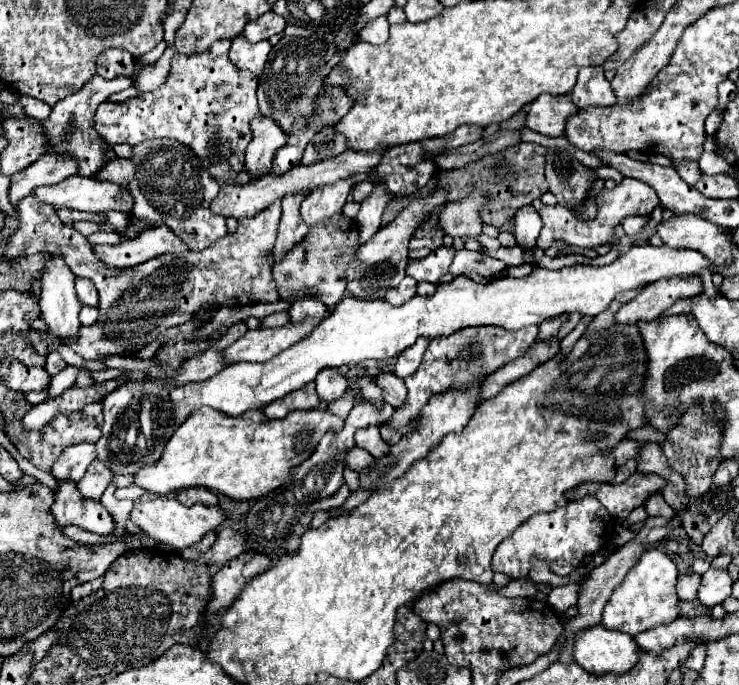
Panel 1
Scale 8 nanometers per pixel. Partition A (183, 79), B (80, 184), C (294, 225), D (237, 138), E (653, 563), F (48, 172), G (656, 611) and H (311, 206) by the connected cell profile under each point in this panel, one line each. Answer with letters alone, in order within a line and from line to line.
A D
B
C
E G
F
H

